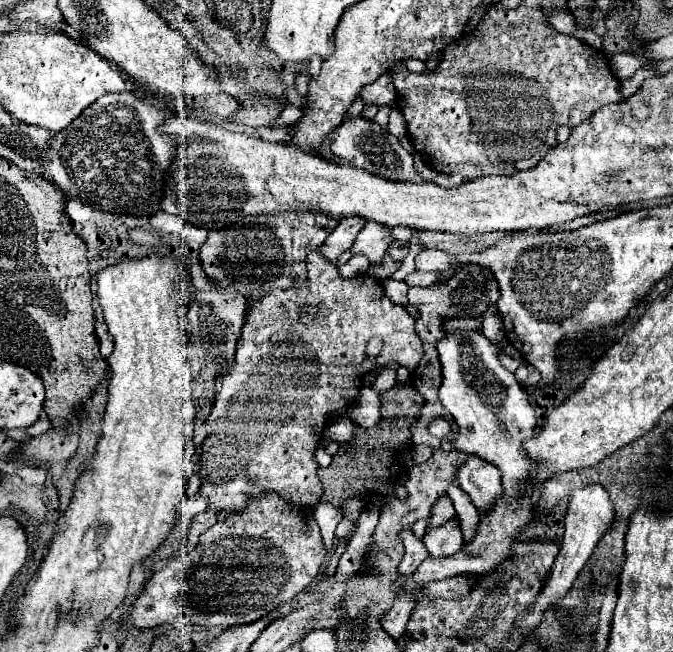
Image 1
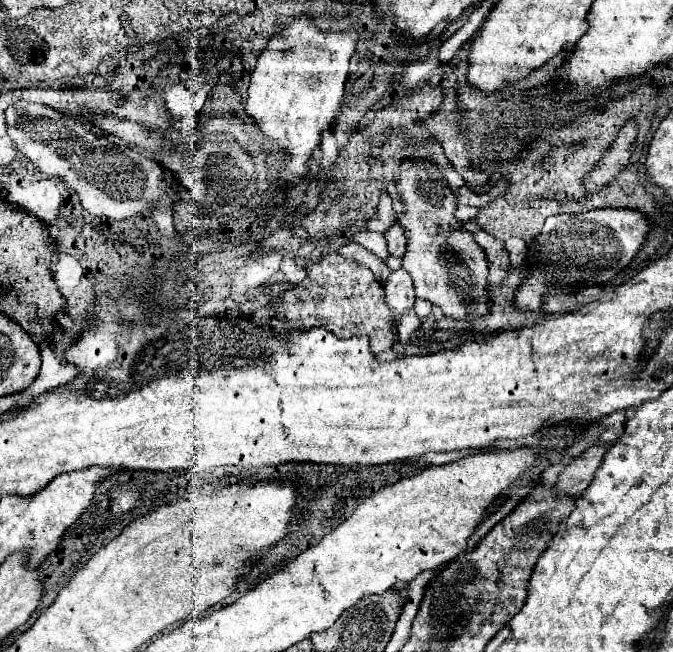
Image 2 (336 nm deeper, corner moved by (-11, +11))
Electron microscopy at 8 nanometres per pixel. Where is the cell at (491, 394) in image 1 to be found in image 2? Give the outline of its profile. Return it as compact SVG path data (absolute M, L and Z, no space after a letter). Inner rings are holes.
M411 160L409 168L401 172L397 184L397 200L403 204L403 212L397 222L407 238L407 250L403 254L403 268L411 274L417 298L433 302L443 310L443 316L453 320L479 320L491 316L491 300L487 292L489 264L483 248L473 240L473 234L463 228L463 222L455 218L457 198L441 174L441 168L429 160Z

